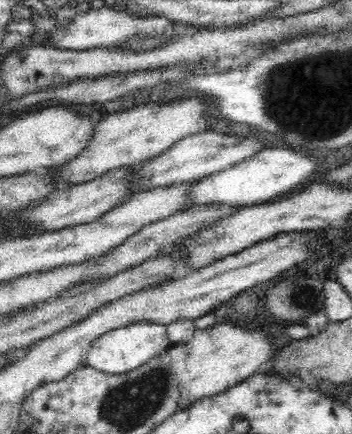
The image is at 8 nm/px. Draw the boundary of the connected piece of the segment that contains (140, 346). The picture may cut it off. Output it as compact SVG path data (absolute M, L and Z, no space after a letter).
M134 322L128 327L118 328L103 333L97 340L92 341L84 355L84 365L90 365L100 372L122 374L133 371L141 364L148 362L154 355L169 348L167 329L160 324Z

